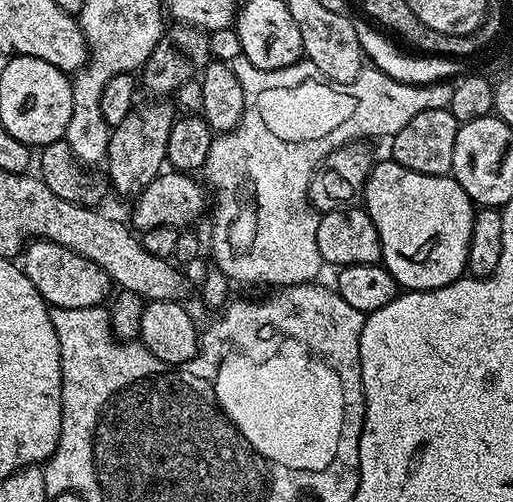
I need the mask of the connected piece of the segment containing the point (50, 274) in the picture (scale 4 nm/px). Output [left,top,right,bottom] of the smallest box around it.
[22,241,114,309]

